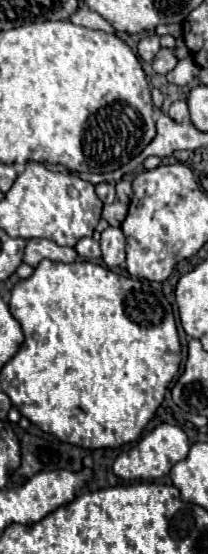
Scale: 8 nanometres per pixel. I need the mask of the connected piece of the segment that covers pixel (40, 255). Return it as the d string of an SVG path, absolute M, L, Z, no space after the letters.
M30 239L24 249L24 263L36 267L42 259L52 259L60 263L74 263L78 253L74 247L60 247L48 239Z

